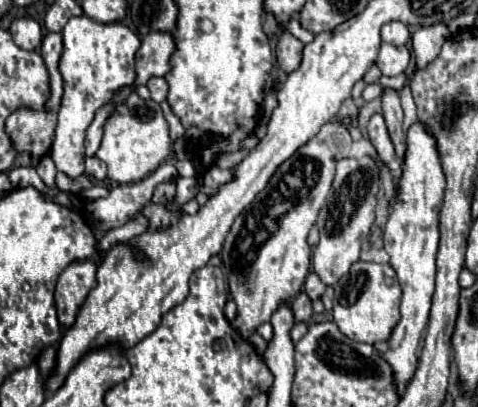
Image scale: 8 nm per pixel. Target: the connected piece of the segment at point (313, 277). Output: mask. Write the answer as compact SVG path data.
M309 273L307 281L305 281L305 293L315 301L325 293L325 283L319 279L317 273Z

